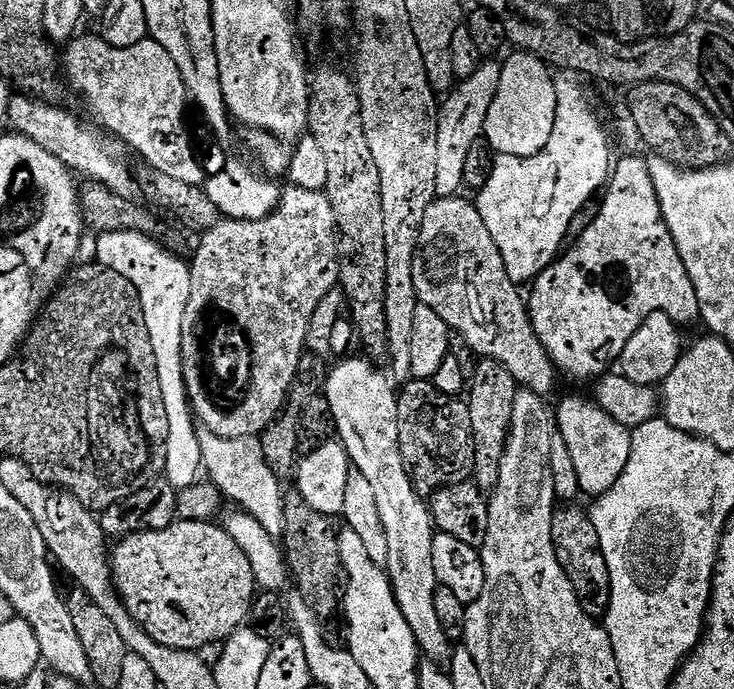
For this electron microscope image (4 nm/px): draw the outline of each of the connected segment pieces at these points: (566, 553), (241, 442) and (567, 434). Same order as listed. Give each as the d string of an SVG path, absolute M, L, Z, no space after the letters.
M560 506L552 513L552 537L554 550L566 578L574 586L581 606L589 616L600 618L608 611L608 602L612 597L610 586L610 570L606 566L606 558L602 554L602 546L598 538L598 530L594 530L594 522L587 511L580 506Z
M199 425L196 429L196 438L202 448L202 466L207 479L219 489L225 499L230 498L237 503L235 505L239 509L254 517L272 539L281 539L286 528L284 490L283 487L280 488L280 478L273 474L266 462L259 437L218 438L204 425Z
M568 396L560 405L555 405L554 419L558 434L566 442L566 450L570 450L570 459L578 470L581 493L589 498L606 494L606 490L622 478L622 470L626 470L626 462L630 462L631 431L614 422L610 414L596 405L595 399L583 400L580 396Z

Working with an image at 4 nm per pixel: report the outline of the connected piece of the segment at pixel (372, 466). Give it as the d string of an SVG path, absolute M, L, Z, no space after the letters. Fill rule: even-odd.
M344 360L328 376L322 388L323 395L330 402L330 410L334 421L334 432L339 443L348 451L351 467L367 478L374 489L378 502L378 514L382 518L382 526L386 526L386 550L388 563L386 571L388 579L392 581L392 593L396 596L398 606L410 622L410 630L416 639L416 646L429 661L444 662L451 657L454 648L446 638L441 624L438 622L438 613L434 610L434 590L438 586L434 574L434 558L432 557L432 538L434 525L429 505L425 503L419 492L413 488L408 471L404 469L404 459L400 453L398 442L398 392L393 381L384 376L368 360Z

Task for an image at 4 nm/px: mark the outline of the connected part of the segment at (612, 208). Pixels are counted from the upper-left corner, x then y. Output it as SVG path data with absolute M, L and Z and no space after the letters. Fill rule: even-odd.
M628 156L625 160L617 159L614 164L614 171L607 181L606 191L603 193L603 196L604 205L601 206L600 213L593 218L592 225L577 238L576 245L568 253L565 251L563 255L553 260L552 265L545 272L540 273L536 277L534 283L531 285L531 288L533 287L532 300L530 296L530 315L536 336L548 352L550 358L555 362L557 369L563 375L565 372L566 375L573 376L576 380L589 380L589 382L595 381L597 378L605 375L611 369L608 367L611 364L613 367L619 361L626 342L630 342L630 338L636 333L638 326L642 326L642 322L646 322L646 318L650 318L650 314L664 312L677 326L685 326L684 324L692 324L694 322L697 323L700 320L698 294L694 294L694 282L690 282L690 274L686 274L686 266L678 254L678 246L674 246L674 238L662 218L662 210L658 206L658 196L654 190L652 179L648 174L647 161L645 159L639 160L636 156Z

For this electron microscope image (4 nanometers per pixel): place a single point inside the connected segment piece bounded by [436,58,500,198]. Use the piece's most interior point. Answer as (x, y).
(461, 117)

